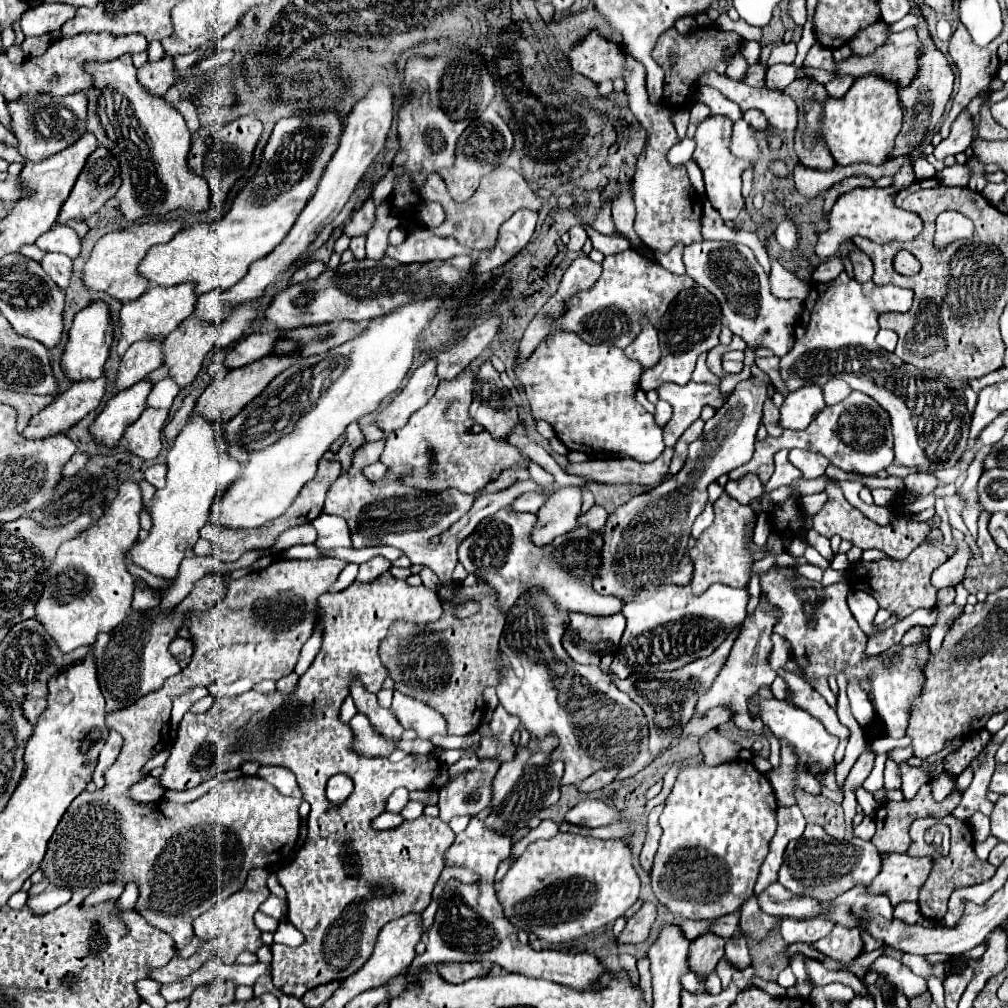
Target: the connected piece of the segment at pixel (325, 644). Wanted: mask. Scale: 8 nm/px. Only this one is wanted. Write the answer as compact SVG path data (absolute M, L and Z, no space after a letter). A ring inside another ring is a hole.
M390 572L380 574L372 582L354 582L338 594L322 594L318 598L318 626L324 632L320 652L316 654L312 666L298 682L294 694L258 694L254 690L244 692L236 698L214 698L214 704L204 714L184 714L176 740L170 748L170 756L164 764L164 772L158 778L164 790L188 790L196 788L204 780L218 776L224 770L240 768L244 762L254 760L262 766L284 766L294 772L304 800L310 804L308 814L308 836L304 846L298 850L292 864L278 870L278 880L288 894L288 914L286 918L304 934L304 942L298 948L272 948L272 978L274 986L284 994L302 998L308 990L348 978L360 970L372 956L378 932L396 918L412 912L424 912L432 900L432 890L440 872L444 870L444 854L452 846L455 834L449 825L438 818L420 816L416 820L404 820L398 828L376 832L370 828L372 818L384 812L386 798L400 786L408 790L424 790L432 784L434 772L438 770L438 760L430 754L406 756L402 762L392 764L388 758L364 758L350 750L354 736L348 726L338 720L340 704L344 702L352 678L360 678L364 688L378 693L389 677L388 670L382 666L378 656L378 644L384 640L386 630L392 622L432 622L442 616L442 606L434 590L426 586L412 588L404 580L396 580ZM302 706L310 706L310 716L300 712ZM334 774L346 774L354 782L354 792L342 806L332 806L324 796L326 782ZM372 884L390 884L396 894L388 898L376 898L370 894Z

